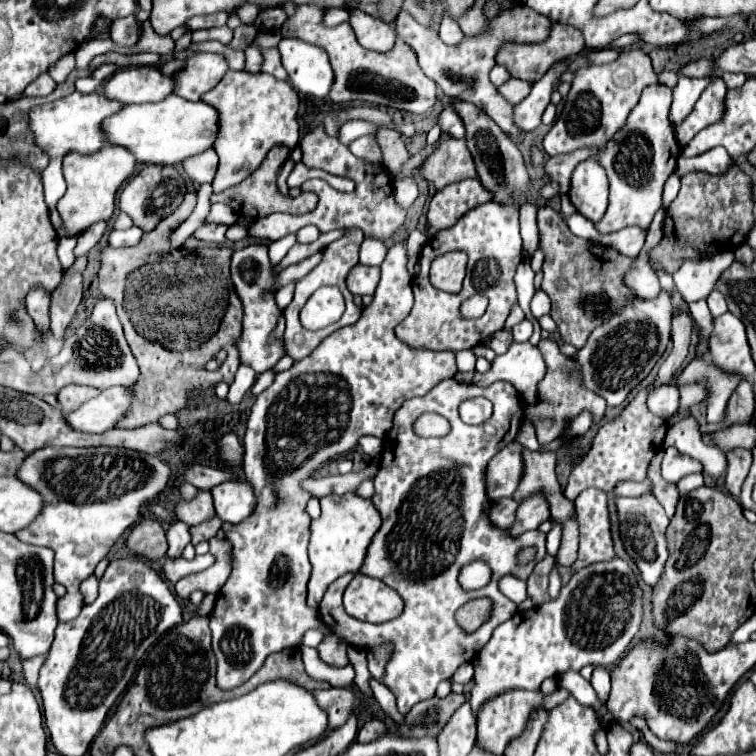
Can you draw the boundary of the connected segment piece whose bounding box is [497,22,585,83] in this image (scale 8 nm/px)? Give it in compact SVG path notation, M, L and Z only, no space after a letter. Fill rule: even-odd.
M552 22L551 34L545 41L541 41L539 45L527 45L527 43L509 43L509 45L503 45L499 51L497 51L497 63L499 65L505 65L513 77L519 77L519 79L525 79L525 81L539 81L549 69L551 65L555 65L557 61L561 59L567 59L574 57L579 53L574 53L580 50L581 34L581 51L585 49L584 37L578 29L572 25L562 24L560 22Z

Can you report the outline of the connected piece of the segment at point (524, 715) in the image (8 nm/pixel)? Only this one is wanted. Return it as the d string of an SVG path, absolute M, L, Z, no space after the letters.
M515 689L515 691L509 691L509 693L503 693L499 697L495 697L493 701L487 701L479 715L477 715L477 733L479 733L479 743L495 753L495 755L503 755L507 743L517 737L525 725L527 725L527 719L531 715L531 711L539 709L539 707L545 707L545 709L553 709L555 705L559 705L561 701L565 701L569 697L569 693L565 689L555 689L551 695L543 695L541 691L525 691L525 689Z

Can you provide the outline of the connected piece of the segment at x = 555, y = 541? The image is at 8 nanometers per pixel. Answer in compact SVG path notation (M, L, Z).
M549 519L551 521L551 531L547 533L547 553L549 555L557 555L557 549L559 549L559 543L561 543L561 531L563 531L563 525Z

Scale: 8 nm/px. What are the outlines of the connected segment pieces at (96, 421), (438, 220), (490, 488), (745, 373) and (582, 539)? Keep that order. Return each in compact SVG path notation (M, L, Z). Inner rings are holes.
M125 387L105 389L99 397L85 401L79 409L63 413L65 421L77 431L85 433L103 433L113 429L113 423L119 421L131 405L131 393Z
M465 179L459 183L451 183L445 189L437 191L431 199L427 211L427 227L425 235L433 239L439 231L449 229L457 223L469 209L487 203L489 191L477 179Z
M513 441L505 449L501 449L493 461L487 465L487 481L485 493L489 501L497 501L503 497L511 497L519 485L523 473L523 459L521 459L521 443Z
M723 313L715 319L715 327L709 335L711 359L717 367L739 373L743 379L751 379L755 363L745 335L745 325L731 313Z
M587 489L575 499L577 523L579 523L579 553L577 561L571 565L573 573L615 557L613 539L609 533L607 517L607 497L599 489Z

